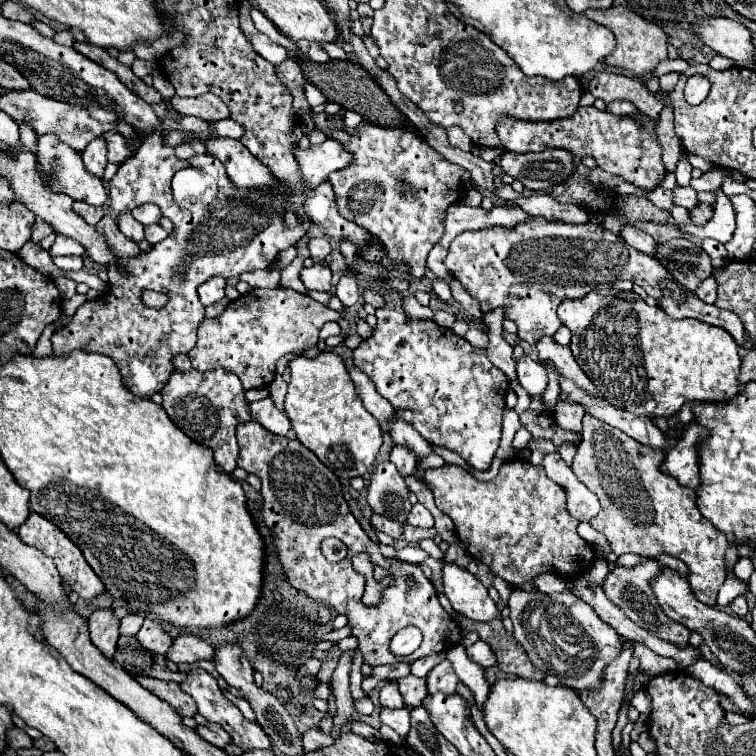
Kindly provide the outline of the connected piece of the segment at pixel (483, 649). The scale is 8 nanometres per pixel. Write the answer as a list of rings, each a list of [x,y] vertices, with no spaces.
[[[477,641],[475,645],[467,647],[467,655],[469,655],[471,661],[479,663],[483,669],[487,669],[487,667],[491,667],[491,665],[497,663],[497,659],[495,659],[491,647],[489,647],[485,641]]]

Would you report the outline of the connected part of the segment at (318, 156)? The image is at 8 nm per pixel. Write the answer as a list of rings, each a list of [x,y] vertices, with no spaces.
[[[327,139],[321,145],[313,145],[311,149],[295,151],[303,177],[307,179],[309,187],[315,187],[327,181],[327,175],[339,171],[353,163],[353,155],[343,147],[343,143],[335,139]]]

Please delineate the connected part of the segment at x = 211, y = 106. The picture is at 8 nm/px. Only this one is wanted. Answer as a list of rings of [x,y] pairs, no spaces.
[[[205,93],[199,97],[189,97],[189,99],[175,95],[169,103],[173,105],[173,109],[177,113],[193,115],[193,117],[199,117],[203,121],[219,121],[219,119],[229,117],[227,105],[217,95],[211,95],[211,93]]]

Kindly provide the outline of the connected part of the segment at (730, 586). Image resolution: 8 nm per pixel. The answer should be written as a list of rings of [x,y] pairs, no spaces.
[[[725,579],[725,583],[721,585],[719,589],[719,597],[717,597],[717,607],[727,607],[735,597],[739,595],[745,595],[747,591],[747,585],[745,583],[737,583],[733,579]]]

